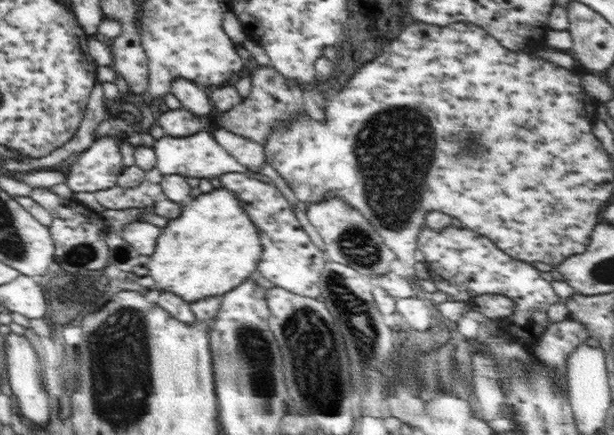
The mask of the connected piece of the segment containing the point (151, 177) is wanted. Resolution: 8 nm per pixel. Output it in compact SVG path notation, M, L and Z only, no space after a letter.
M156 168L146 171L146 178L134 188L123 188L115 184L111 189L94 192L96 200L106 209L121 210L149 208L163 198L161 180L164 175Z

